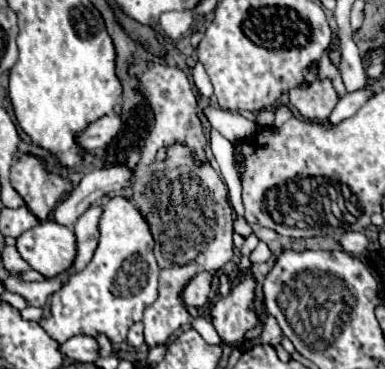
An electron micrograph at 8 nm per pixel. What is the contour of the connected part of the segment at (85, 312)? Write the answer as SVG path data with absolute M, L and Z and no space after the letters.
M111 198L103 206L103 214L99 220L99 246L95 250L93 260L81 270L79 274L71 276L69 282L51 296L51 318L39 320L41 328L59 344L69 340L71 336L91 336L97 338L99 334L105 334L115 346L125 342L127 330L131 324L143 320L143 310L151 306L157 300L157 262L153 256L153 238L149 236L149 226L145 224L145 218L137 212L131 200L125 198Z

